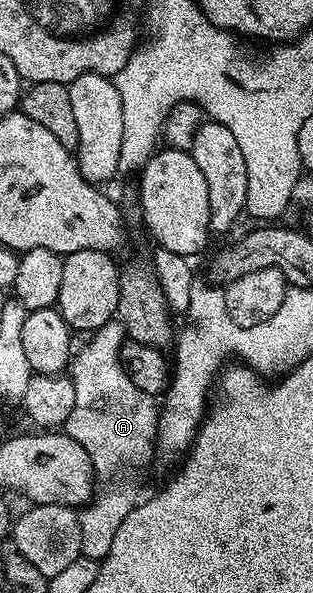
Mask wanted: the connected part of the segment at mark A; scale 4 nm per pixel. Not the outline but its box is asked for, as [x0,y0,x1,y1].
[64,318,159,562]

